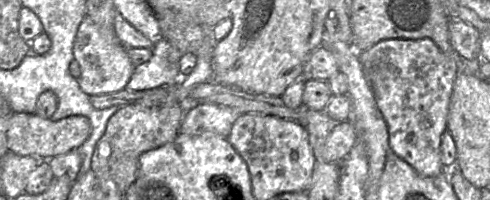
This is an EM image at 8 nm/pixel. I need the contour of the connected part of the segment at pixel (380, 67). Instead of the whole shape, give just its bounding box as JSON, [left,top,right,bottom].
[358,38,456,175]

